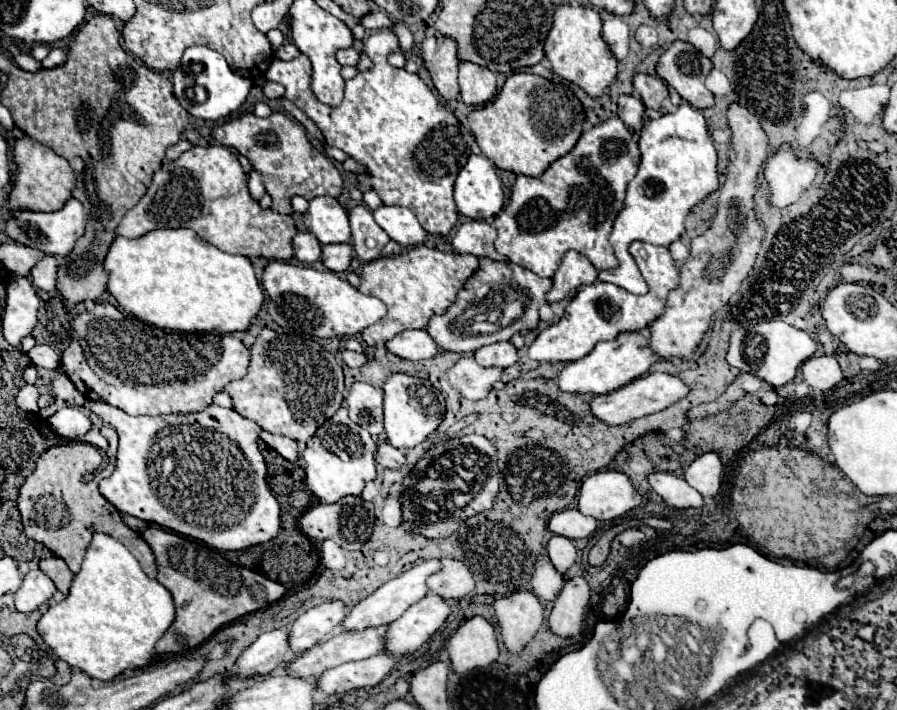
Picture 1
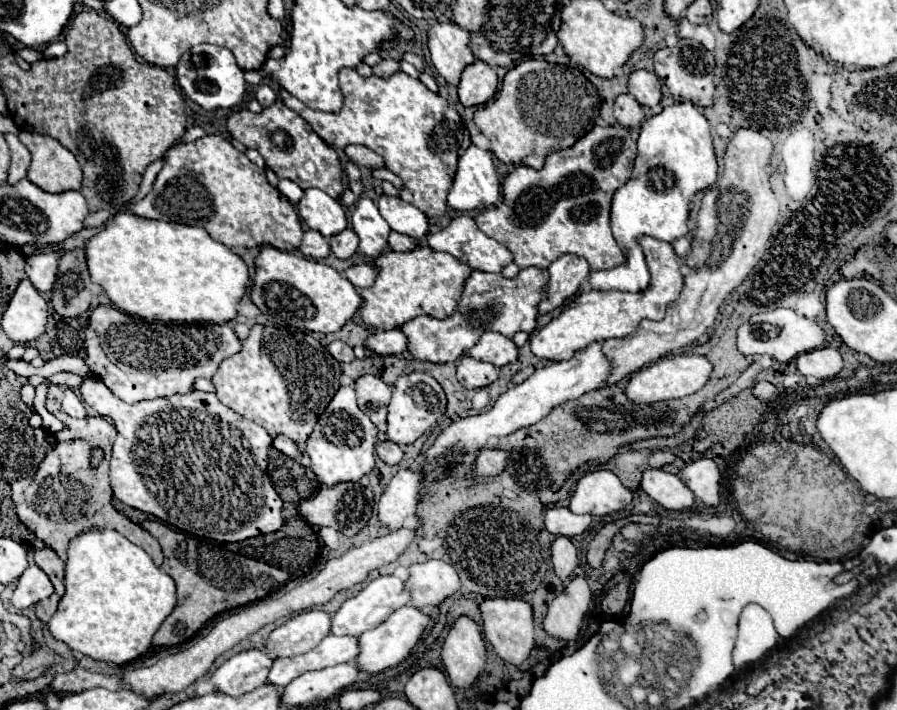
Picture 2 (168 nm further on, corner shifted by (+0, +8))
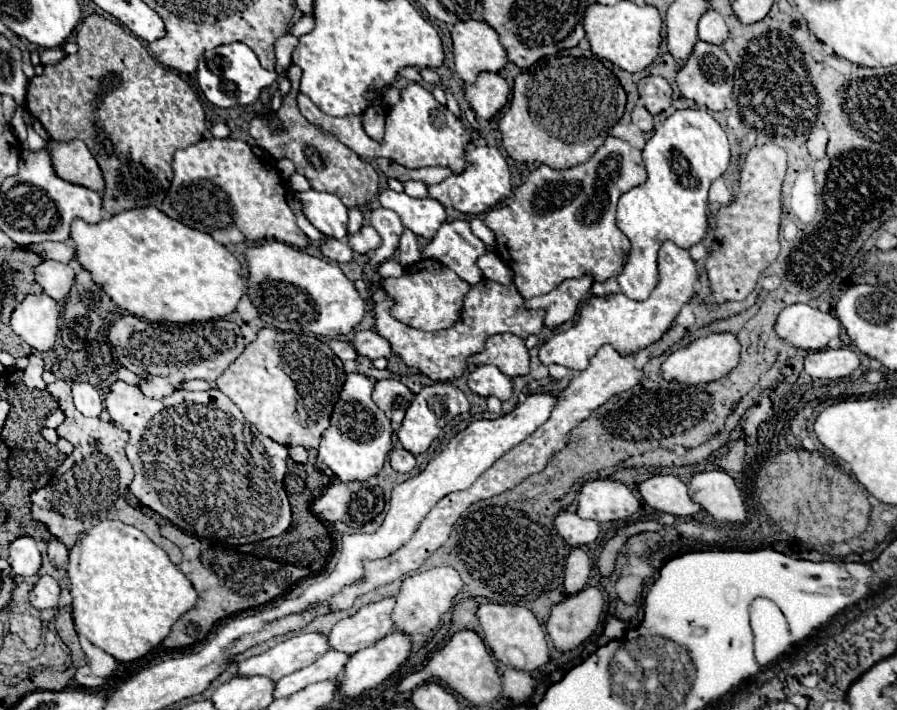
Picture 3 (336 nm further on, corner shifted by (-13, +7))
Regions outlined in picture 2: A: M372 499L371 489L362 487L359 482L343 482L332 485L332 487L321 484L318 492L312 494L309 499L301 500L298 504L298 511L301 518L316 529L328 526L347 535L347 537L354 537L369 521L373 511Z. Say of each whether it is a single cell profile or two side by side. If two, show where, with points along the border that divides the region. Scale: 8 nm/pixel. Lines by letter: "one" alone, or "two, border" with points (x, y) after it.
A: one

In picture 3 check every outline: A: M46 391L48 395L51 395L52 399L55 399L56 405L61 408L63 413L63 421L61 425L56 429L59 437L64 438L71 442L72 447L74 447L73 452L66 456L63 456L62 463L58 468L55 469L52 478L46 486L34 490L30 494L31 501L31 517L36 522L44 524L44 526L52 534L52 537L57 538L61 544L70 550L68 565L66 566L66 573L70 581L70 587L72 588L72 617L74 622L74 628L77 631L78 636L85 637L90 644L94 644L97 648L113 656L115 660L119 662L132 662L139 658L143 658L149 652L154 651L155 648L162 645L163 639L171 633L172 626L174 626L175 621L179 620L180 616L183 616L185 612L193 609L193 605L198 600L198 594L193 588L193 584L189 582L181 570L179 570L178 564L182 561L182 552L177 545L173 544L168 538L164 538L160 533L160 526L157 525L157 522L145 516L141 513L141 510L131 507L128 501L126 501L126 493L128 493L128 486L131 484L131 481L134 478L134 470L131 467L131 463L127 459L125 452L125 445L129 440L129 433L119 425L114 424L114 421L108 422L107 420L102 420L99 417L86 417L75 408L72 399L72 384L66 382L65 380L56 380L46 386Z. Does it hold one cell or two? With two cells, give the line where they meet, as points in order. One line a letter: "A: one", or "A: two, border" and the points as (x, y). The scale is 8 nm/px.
A: two, border (70, 550), (83, 531), (105, 519), (119, 519), (140, 529), (177, 565)

